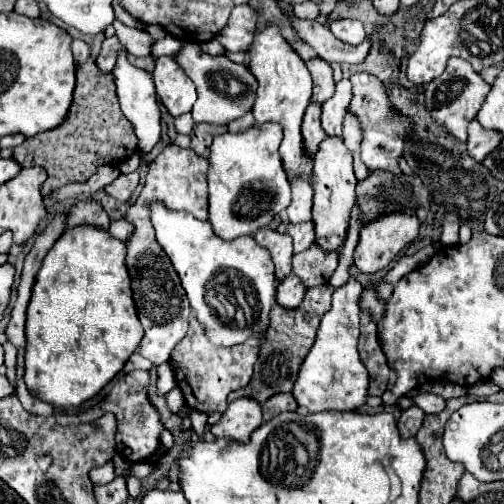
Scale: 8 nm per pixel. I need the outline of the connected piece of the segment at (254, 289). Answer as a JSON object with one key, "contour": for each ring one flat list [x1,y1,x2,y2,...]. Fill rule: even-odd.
{"contour":[[161,202,151,206,151,222,157,242,171,258,191,308,213,344,235,346,267,330,269,312,277,304,275,290,279,280,275,278,275,266,271,266,271,254,267,254,267,250,263,250,253,236,223,240,213,232,209,222,197,220,193,214,183,210,169,210],[221,294,225,294,237,310,235,316,225,314]]}

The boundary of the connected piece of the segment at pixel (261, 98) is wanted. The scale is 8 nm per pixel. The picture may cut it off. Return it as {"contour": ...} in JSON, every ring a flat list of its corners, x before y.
{"contour":[[267,26,265,30,261,30,251,48,249,48,249,68,255,74,257,82,259,82,259,90,257,90,257,102,253,106,253,116,257,124,265,124,265,122,277,122,283,128,283,142,281,142,281,160,283,160,283,168,285,172,299,176,299,178,307,178,311,180,313,176,313,158,303,152,305,144,303,144,303,134,301,134,301,122,303,122,303,112,309,106,311,100,311,90,313,90,313,82,311,82,311,74,305,66,305,62,295,54,295,50,285,42,285,38,281,36,277,26]]}

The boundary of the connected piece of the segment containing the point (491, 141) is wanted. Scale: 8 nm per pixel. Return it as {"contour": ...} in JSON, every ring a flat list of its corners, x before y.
{"contour":[[471,122,469,124,469,148,467,152,475,158,475,160,483,160,487,158,487,154,491,154,491,150,495,150,495,146,499,146,499,142,503,140,503,134,495,132,495,130,483,130,483,126,479,126,479,122]]}

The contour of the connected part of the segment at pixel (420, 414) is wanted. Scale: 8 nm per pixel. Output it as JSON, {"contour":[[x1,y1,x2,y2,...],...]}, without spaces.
{"contour":[[411,406,411,408,403,410,403,412,401,412,401,418,399,418,399,422,397,422,397,428,399,428,401,438,403,438,403,440,405,440,405,438,413,438,413,436,419,432,423,420,425,420,425,412,423,412,421,408]]}

